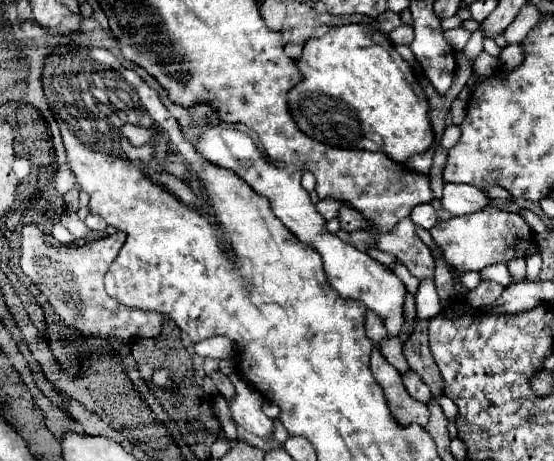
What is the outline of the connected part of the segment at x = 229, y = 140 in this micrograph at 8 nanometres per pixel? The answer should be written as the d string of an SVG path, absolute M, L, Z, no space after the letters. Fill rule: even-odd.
M202 126L198 128L198 152L210 160L216 166L228 168L234 174L238 174L252 190L266 196L272 212L284 222L288 230L296 234L296 238L304 244L312 244L318 254L324 260L324 272L334 290L342 294L342 298L360 300L372 310L386 326L388 336L398 336L404 324L404 300L406 300L406 288L402 280L386 270L380 262L372 260L368 254L356 250L348 242L342 242L338 236L330 234L324 226L324 218L316 212L316 208L310 202L308 192L300 186L300 172L298 170L284 170L268 164L262 154L258 152L252 138L244 132L238 132L234 128L222 128L222 126Z

